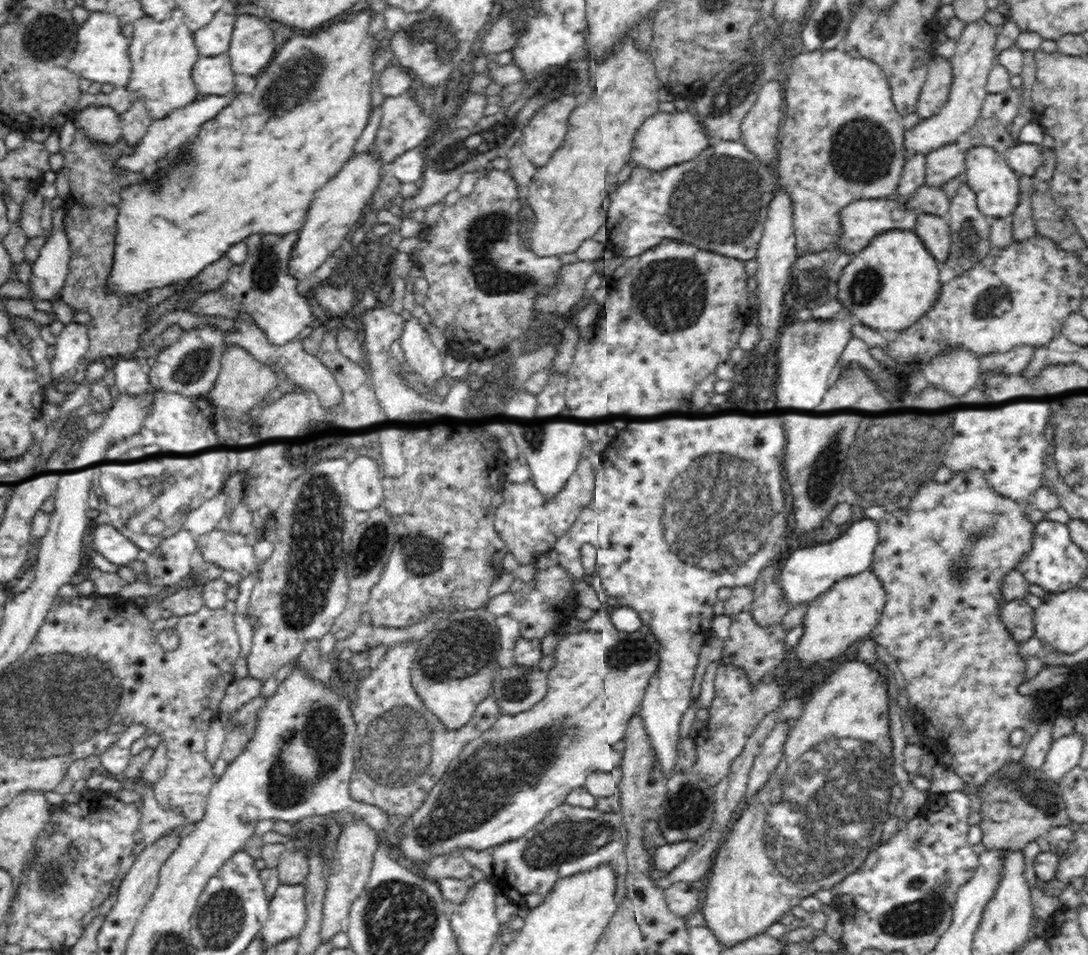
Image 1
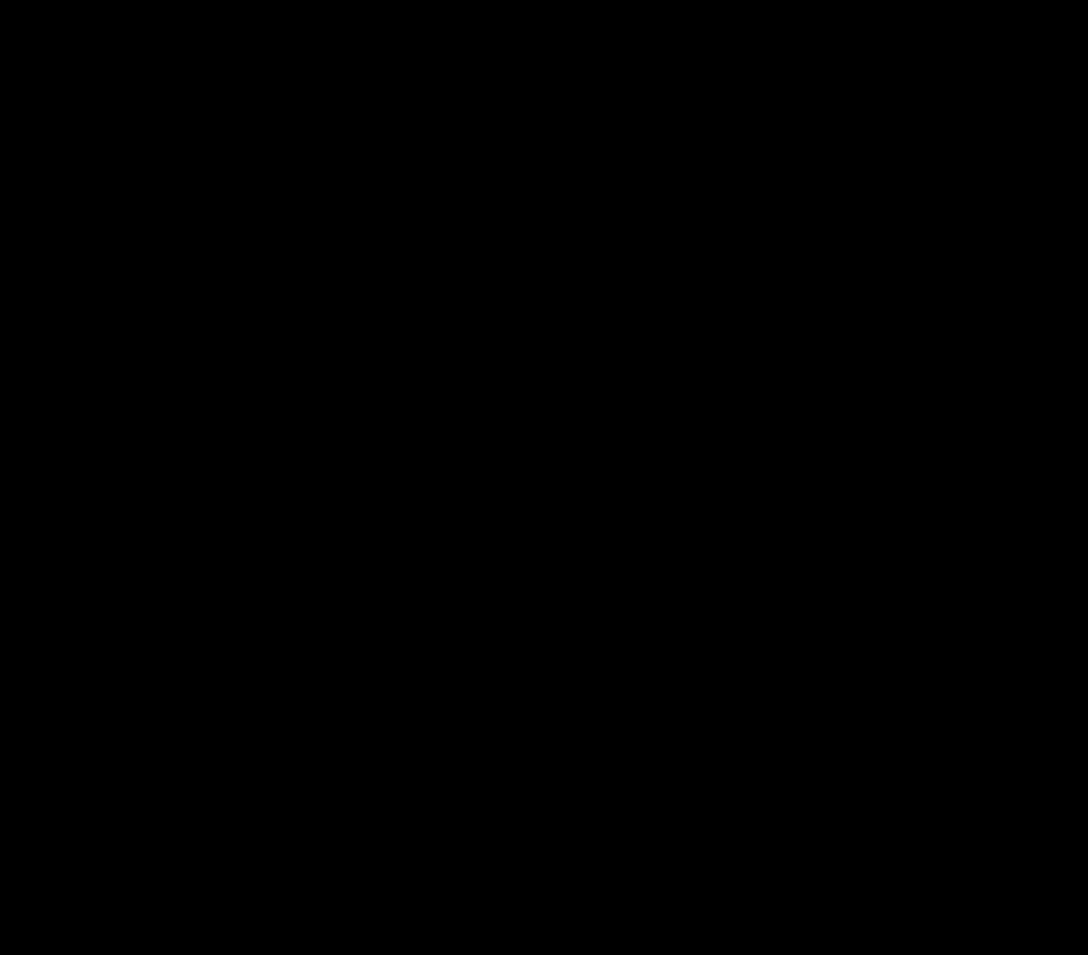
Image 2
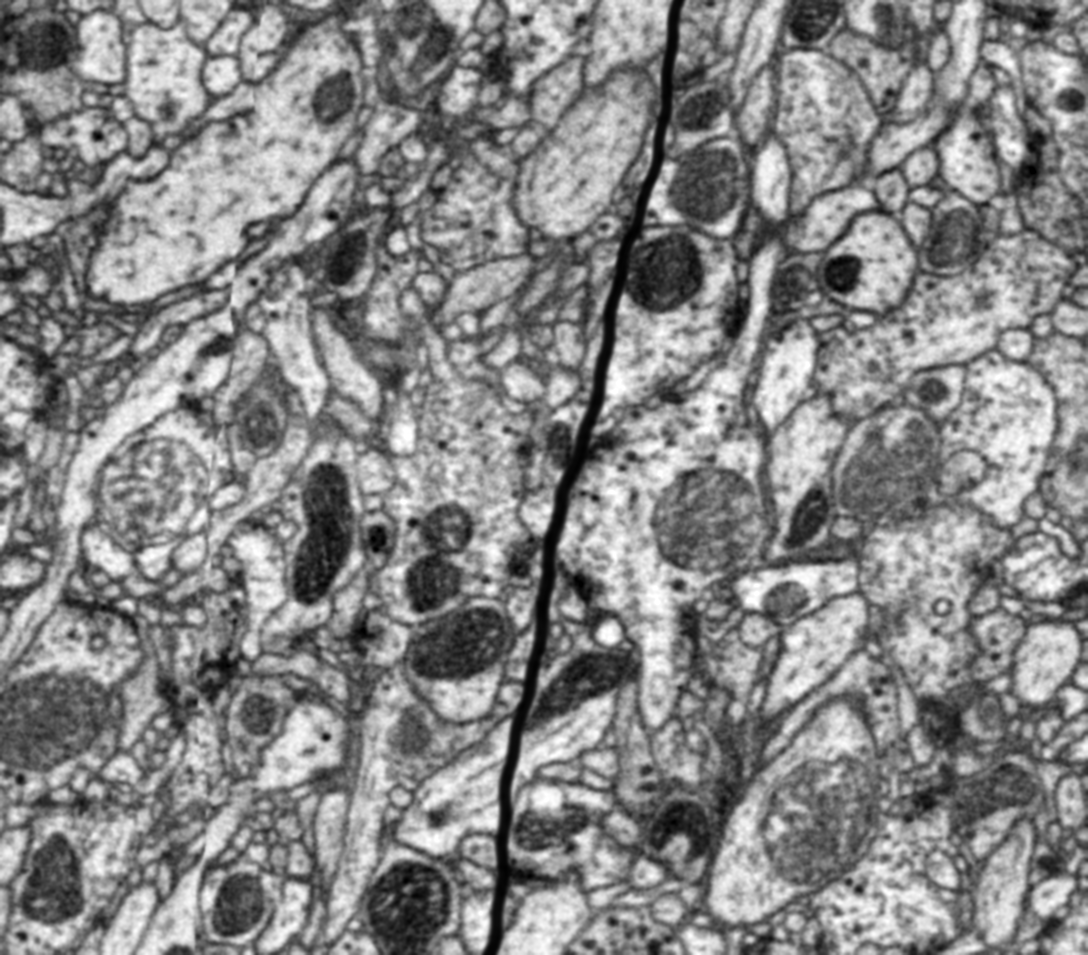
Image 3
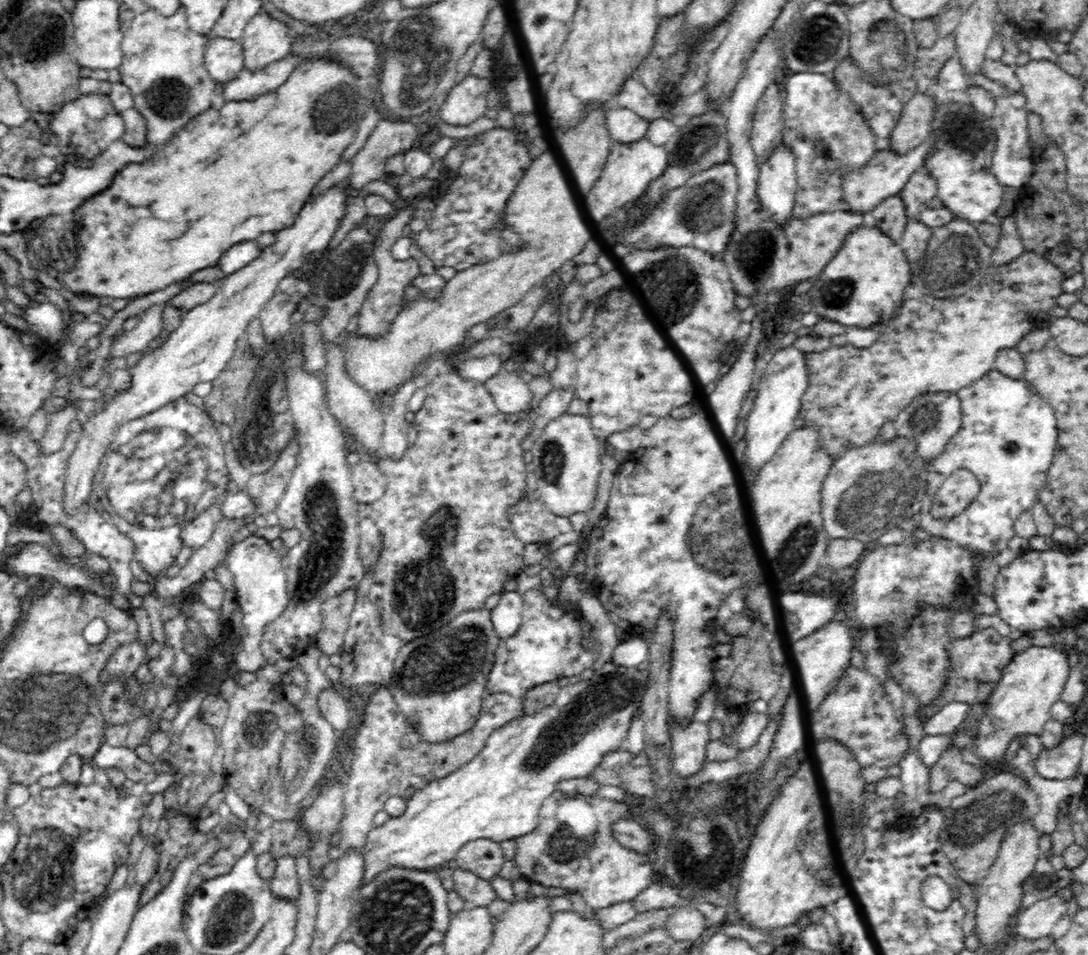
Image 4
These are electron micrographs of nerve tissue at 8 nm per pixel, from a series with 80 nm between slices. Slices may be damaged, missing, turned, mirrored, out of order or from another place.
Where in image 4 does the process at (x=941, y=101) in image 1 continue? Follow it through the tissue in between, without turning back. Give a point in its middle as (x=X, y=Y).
(x=914, y=127)

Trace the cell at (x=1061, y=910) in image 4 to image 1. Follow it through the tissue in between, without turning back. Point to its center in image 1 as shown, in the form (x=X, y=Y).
(x=1076, y=864)

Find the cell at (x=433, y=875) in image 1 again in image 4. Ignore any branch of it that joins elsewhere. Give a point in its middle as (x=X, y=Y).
(x=484, y=857)

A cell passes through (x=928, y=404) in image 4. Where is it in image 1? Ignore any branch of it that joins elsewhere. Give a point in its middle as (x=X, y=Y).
(x=958, y=373)

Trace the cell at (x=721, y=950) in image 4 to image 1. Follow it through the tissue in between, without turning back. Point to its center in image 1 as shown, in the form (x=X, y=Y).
(x=705, y=947)

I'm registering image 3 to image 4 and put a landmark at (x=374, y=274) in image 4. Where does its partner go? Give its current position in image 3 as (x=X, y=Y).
(x=375, y=267)

